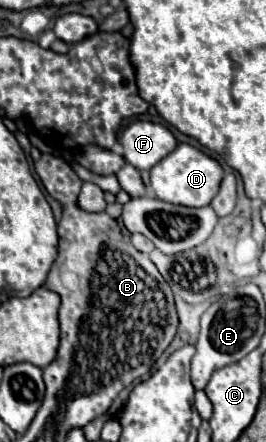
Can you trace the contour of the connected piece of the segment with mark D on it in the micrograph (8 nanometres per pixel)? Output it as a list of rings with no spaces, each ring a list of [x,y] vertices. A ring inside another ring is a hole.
[[[179,144],[171,154],[167,154],[159,164],[151,168],[151,188],[155,198],[191,208],[207,206],[215,198],[221,178],[223,178],[221,164],[215,158],[201,152],[199,148],[193,148],[191,144]]]

